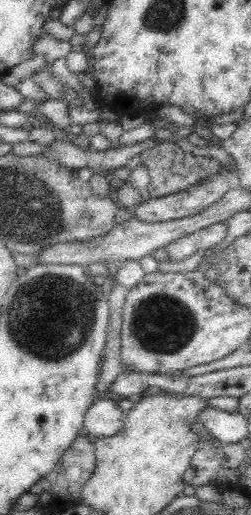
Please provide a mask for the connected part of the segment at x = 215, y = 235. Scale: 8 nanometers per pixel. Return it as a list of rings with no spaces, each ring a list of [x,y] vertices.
[[[215,223],[169,243],[165,250],[171,261],[183,261],[197,253],[205,253],[217,247],[226,237],[224,223]]]

